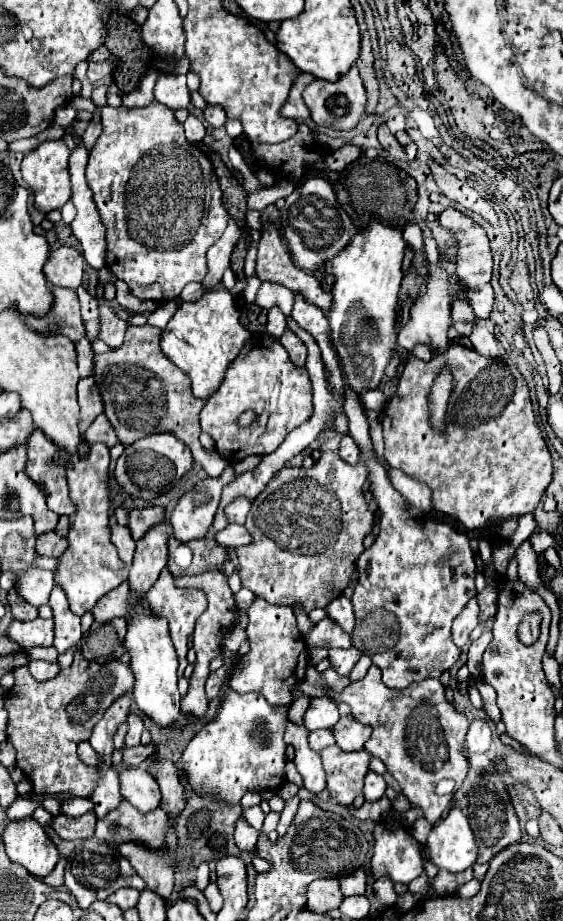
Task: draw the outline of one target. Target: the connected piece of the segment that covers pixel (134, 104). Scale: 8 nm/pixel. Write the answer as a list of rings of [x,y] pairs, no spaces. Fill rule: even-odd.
[[[149,70],[139,86],[139,90],[131,92],[131,94],[125,94],[123,96],[123,106],[125,108],[139,108],[139,106],[147,106],[153,102],[153,86],[155,86],[155,80],[157,80],[157,70]]]

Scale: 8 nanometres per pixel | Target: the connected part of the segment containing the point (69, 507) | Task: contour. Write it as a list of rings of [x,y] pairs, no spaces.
[[[35,430],[27,440],[27,476],[41,484],[49,510],[71,516],[75,504],[69,498],[67,486],[67,452],[57,448],[41,430]]]

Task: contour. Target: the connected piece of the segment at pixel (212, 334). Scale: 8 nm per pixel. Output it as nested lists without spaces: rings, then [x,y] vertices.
[[[207,290],[197,302],[183,302],[167,328],[161,332],[161,352],[189,374],[193,394],[209,398],[223,382],[229,364],[237,358],[239,350],[251,334],[239,322],[235,298],[227,290]]]

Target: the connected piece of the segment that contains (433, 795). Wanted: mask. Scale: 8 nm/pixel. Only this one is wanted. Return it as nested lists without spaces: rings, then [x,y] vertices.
[[[371,666],[363,680],[351,682],[339,694],[333,692],[333,700],[351,706],[353,716],[373,728],[365,750],[383,760],[387,772],[401,784],[403,794],[413,806],[423,810],[431,824],[439,822],[469,772],[467,758],[461,752],[469,722],[445,698],[443,684],[439,680],[423,680],[405,690],[391,690],[381,682],[381,672]]]

